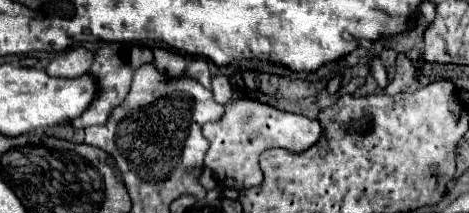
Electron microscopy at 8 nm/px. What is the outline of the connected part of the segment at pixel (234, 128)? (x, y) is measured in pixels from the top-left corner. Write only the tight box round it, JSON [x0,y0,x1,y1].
[202,97,322,189]

